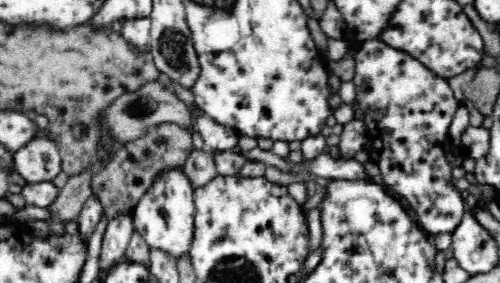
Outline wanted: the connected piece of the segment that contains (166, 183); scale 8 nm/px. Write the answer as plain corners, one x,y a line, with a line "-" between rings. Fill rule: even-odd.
180,167
170,171
160,171
154,177
150,189
141,195
132,208
135,231
144,238
151,249
164,249
175,255
176,259
184,253
189,253
196,213
195,189
187,173

